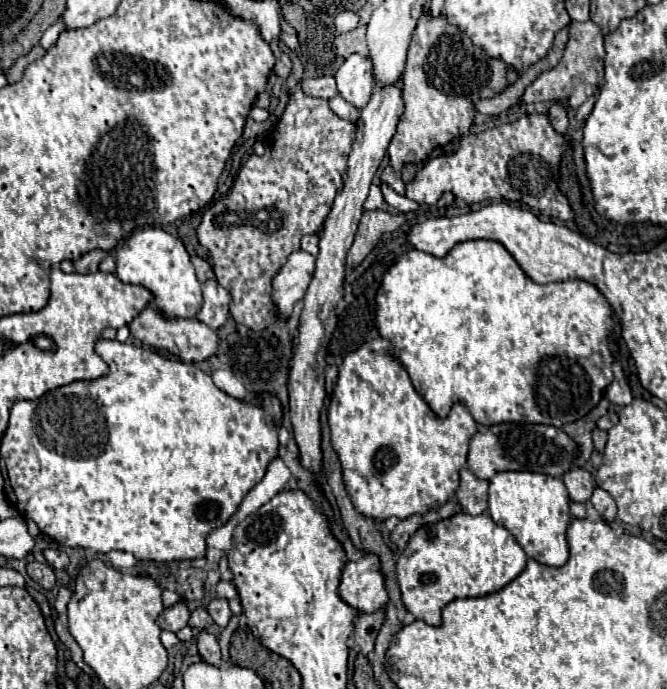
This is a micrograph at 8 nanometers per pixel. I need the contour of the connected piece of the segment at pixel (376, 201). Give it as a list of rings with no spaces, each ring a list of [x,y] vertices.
[[[372,185],[370,187],[368,199],[364,201],[364,209],[386,209],[386,201],[384,201],[382,191],[380,191],[378,185]]]

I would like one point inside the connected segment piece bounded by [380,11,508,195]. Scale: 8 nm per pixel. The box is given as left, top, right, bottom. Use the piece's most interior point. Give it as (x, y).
(445, 73)

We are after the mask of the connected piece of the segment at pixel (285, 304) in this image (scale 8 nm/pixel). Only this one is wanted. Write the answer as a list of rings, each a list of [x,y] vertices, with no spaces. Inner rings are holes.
[[[296,251],[288,257],[282,271],[274,277],[274,303],[280,319],[290,317],[294,305],[304,299],[314,277],[316,257],[306,251]]]

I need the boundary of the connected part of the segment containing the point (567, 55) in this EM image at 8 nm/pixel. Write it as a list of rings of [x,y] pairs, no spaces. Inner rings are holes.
[[[572,21],[568,29],[568,43],[564,49],[564,55],[560,63],[550,69],[540,73],[524,91],[520,103],[530,105],[530,103],[540,103],[540,101],[562,101],[564,105],[580,107],[590,95],[594,95],[594,89],[600,89],[604,85],[604,35],[594,25],[594,21]]]

